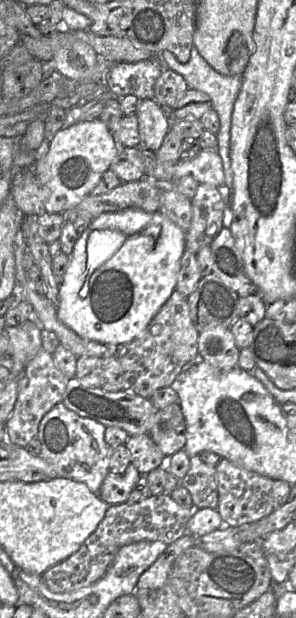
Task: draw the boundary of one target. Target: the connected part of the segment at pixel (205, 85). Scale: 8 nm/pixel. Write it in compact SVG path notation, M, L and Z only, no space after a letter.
M194 46L190 51L189 60L184 63L180 62L176 58L176 56L168 50L161 52L159 57L163 61L165 68L173 70L174 72L183 76L189 88L204 92L208 94L209 97L211 98L213 109L218 113L220 119L220 129L216 134L218 139L217 152L219 153L222 159L224 175L225 175L225 184L229 188L229 197L231 197L231 205L232 205L233 175L231 171L231 160L229 154L230 129L231 129L234 104L242 84L241 77L223 75L222 73L218 72L200 55L198 50Z

